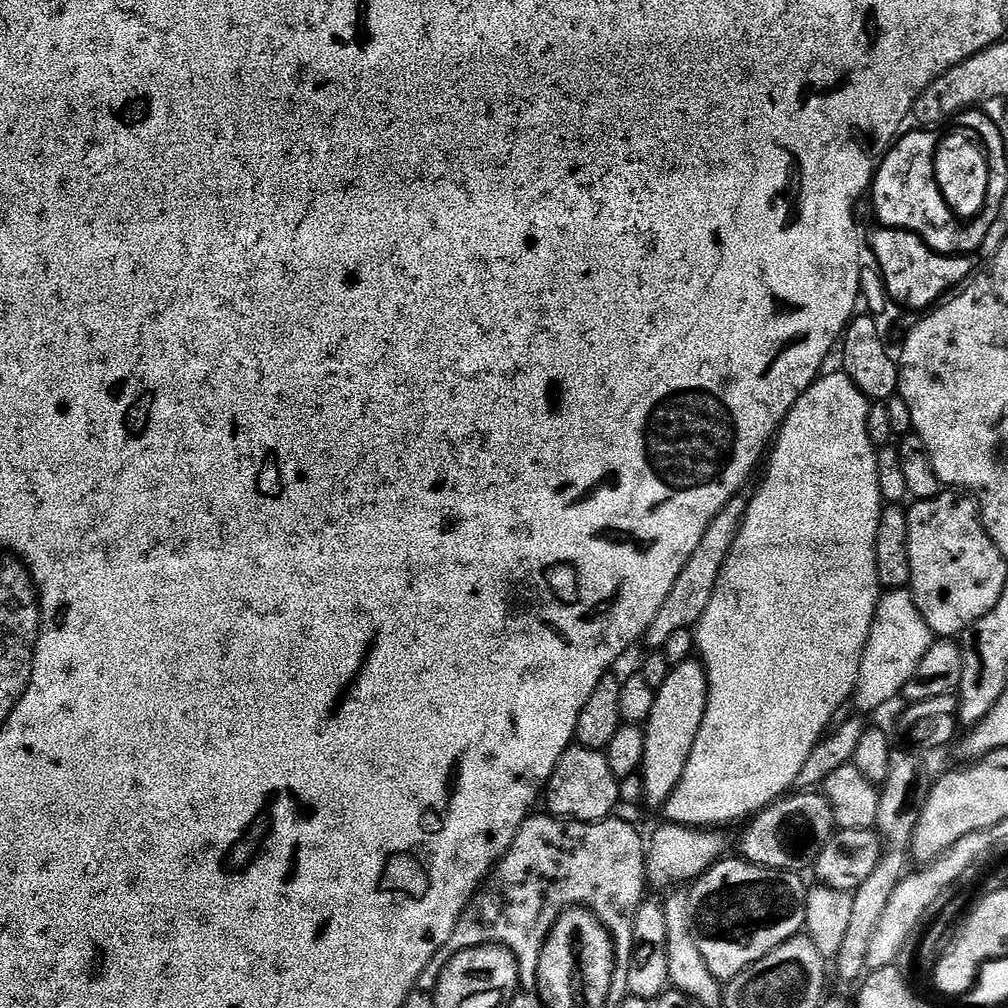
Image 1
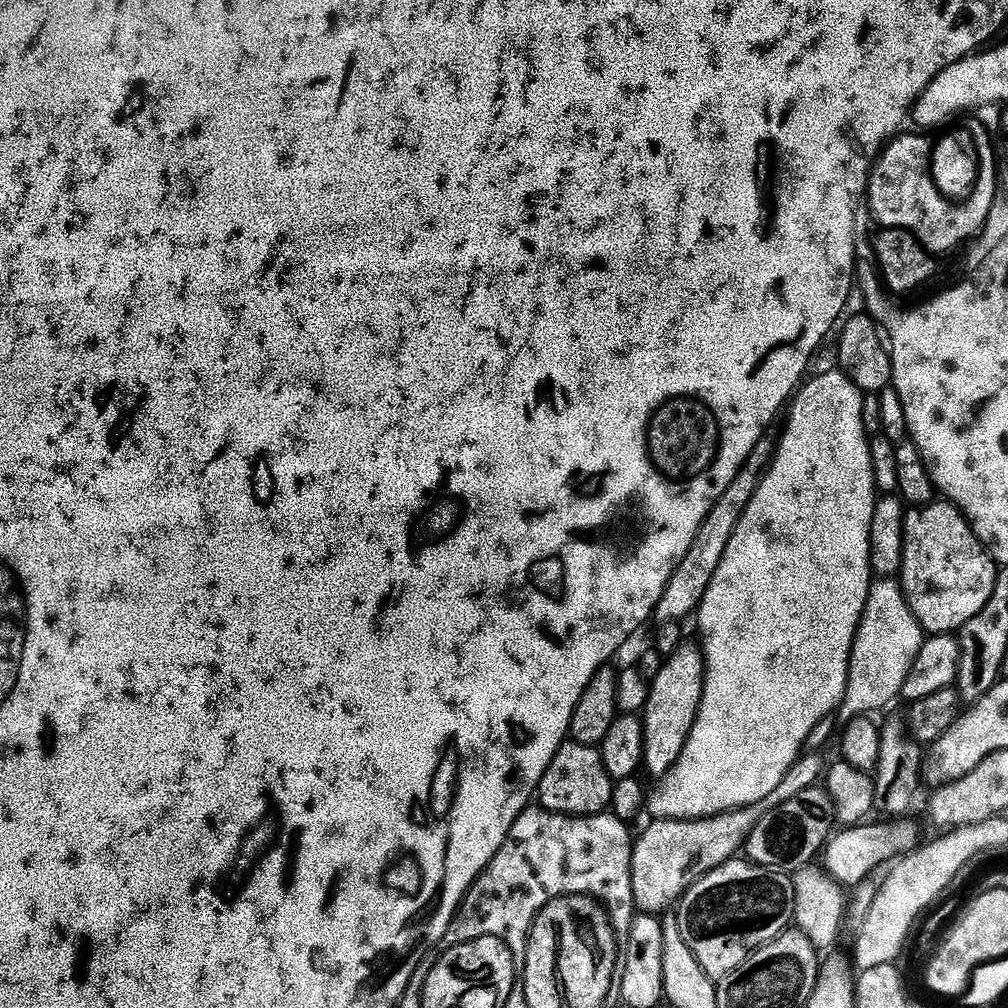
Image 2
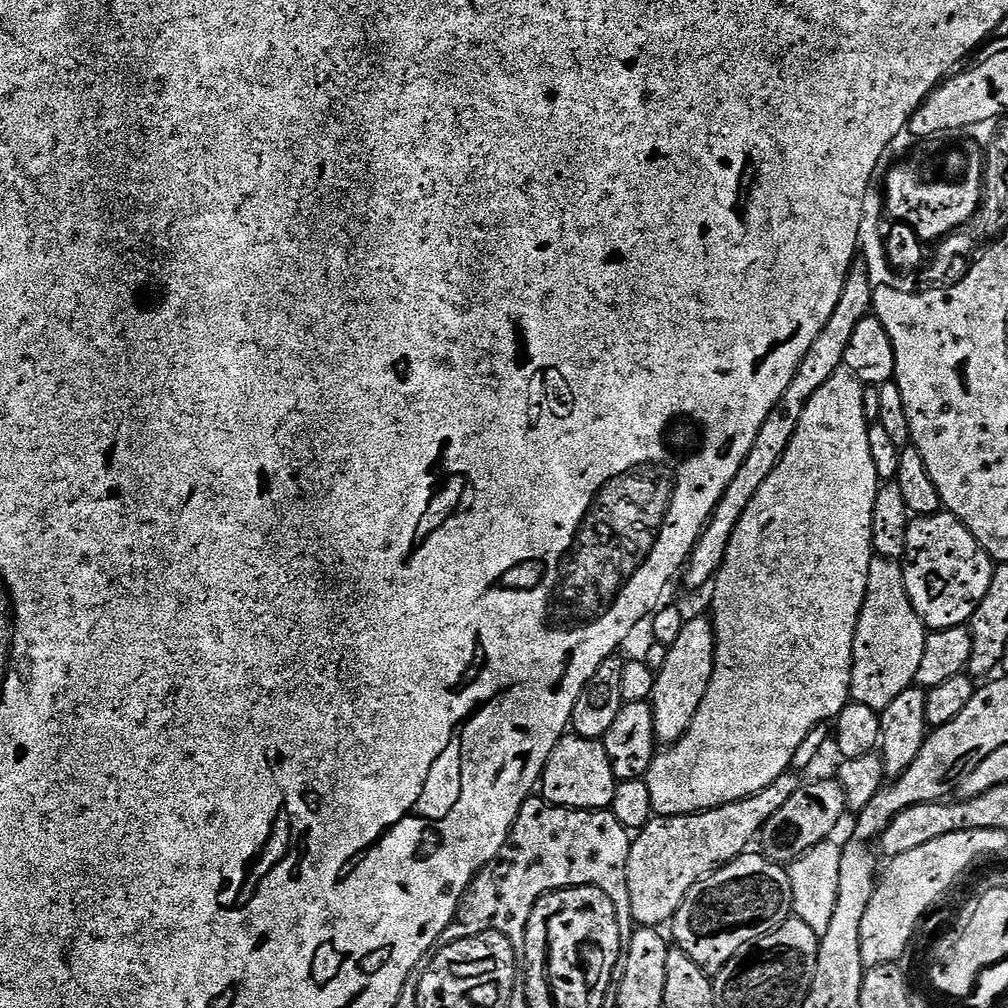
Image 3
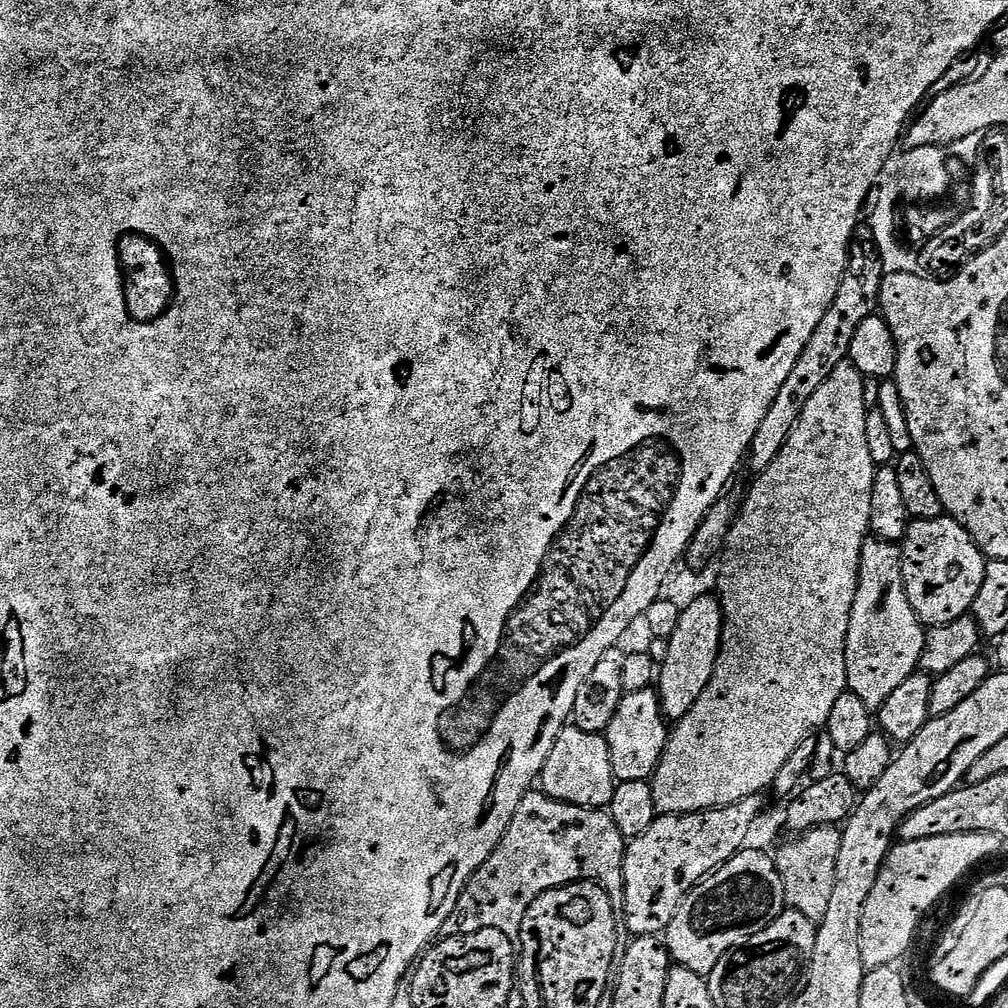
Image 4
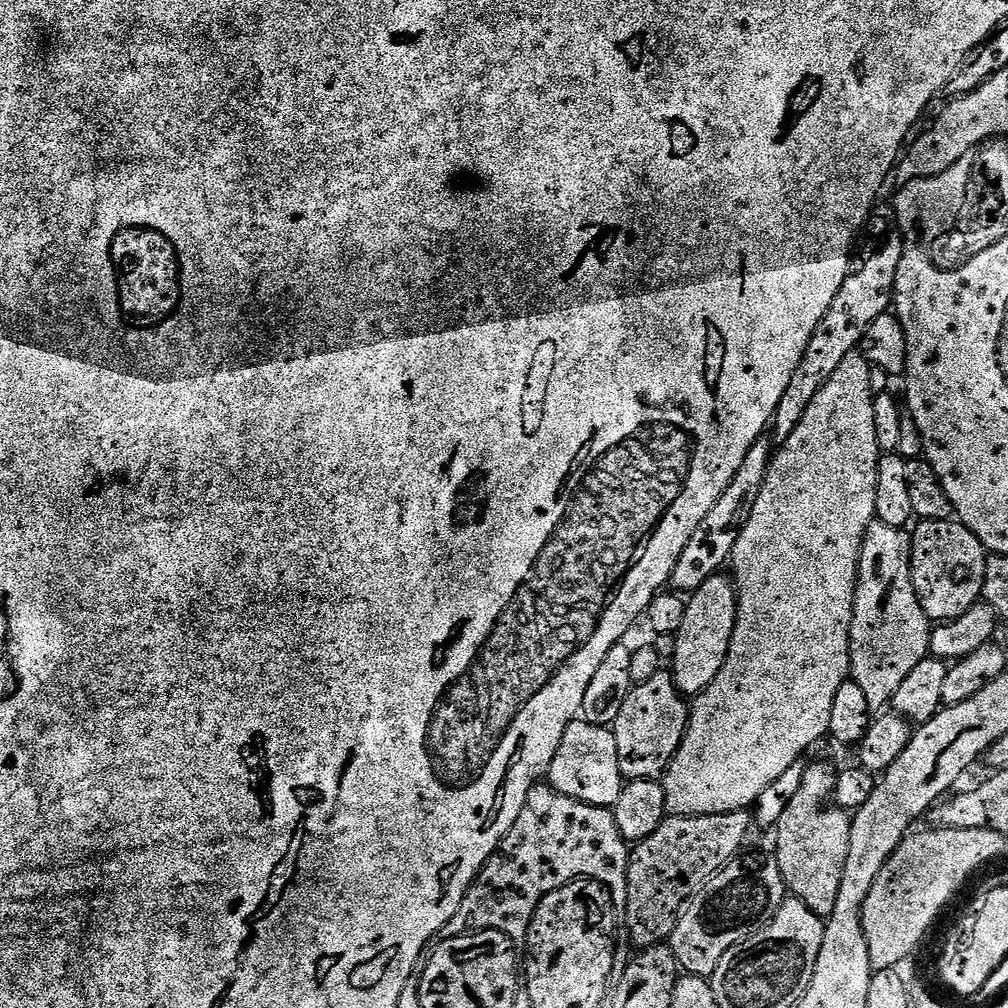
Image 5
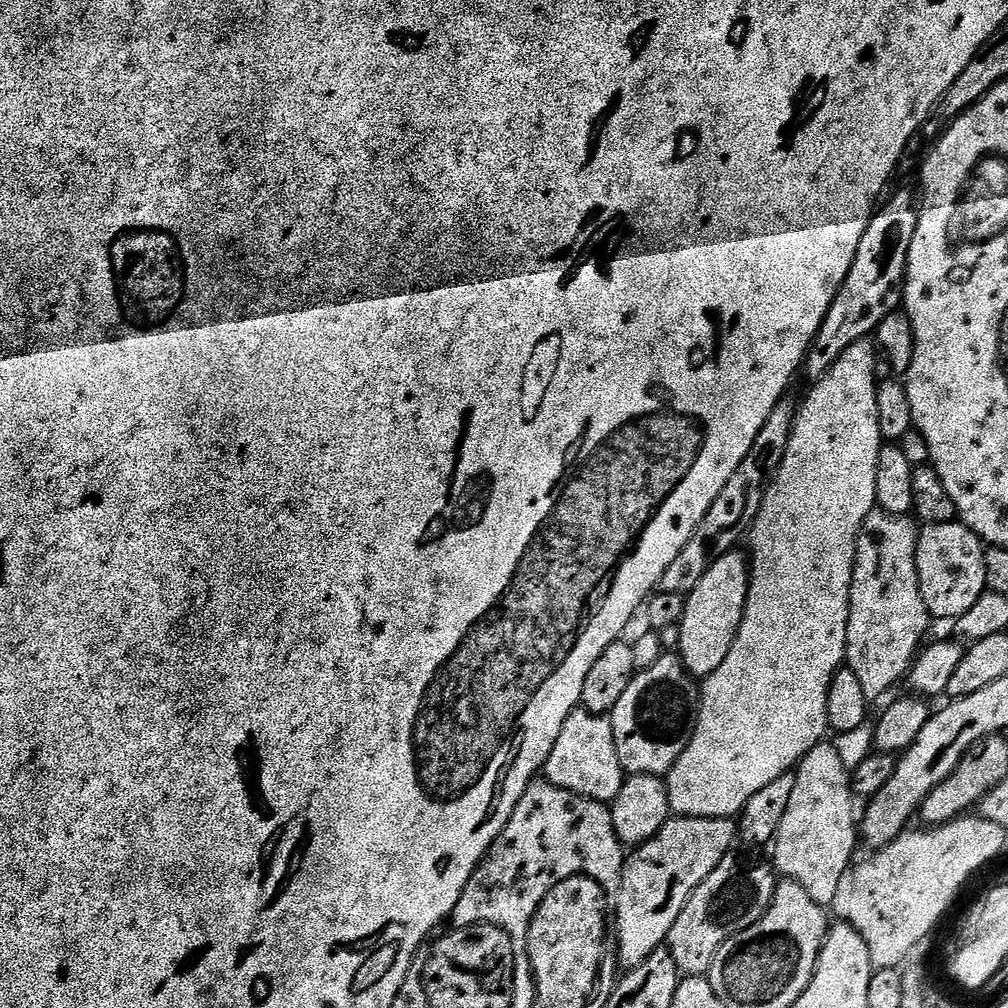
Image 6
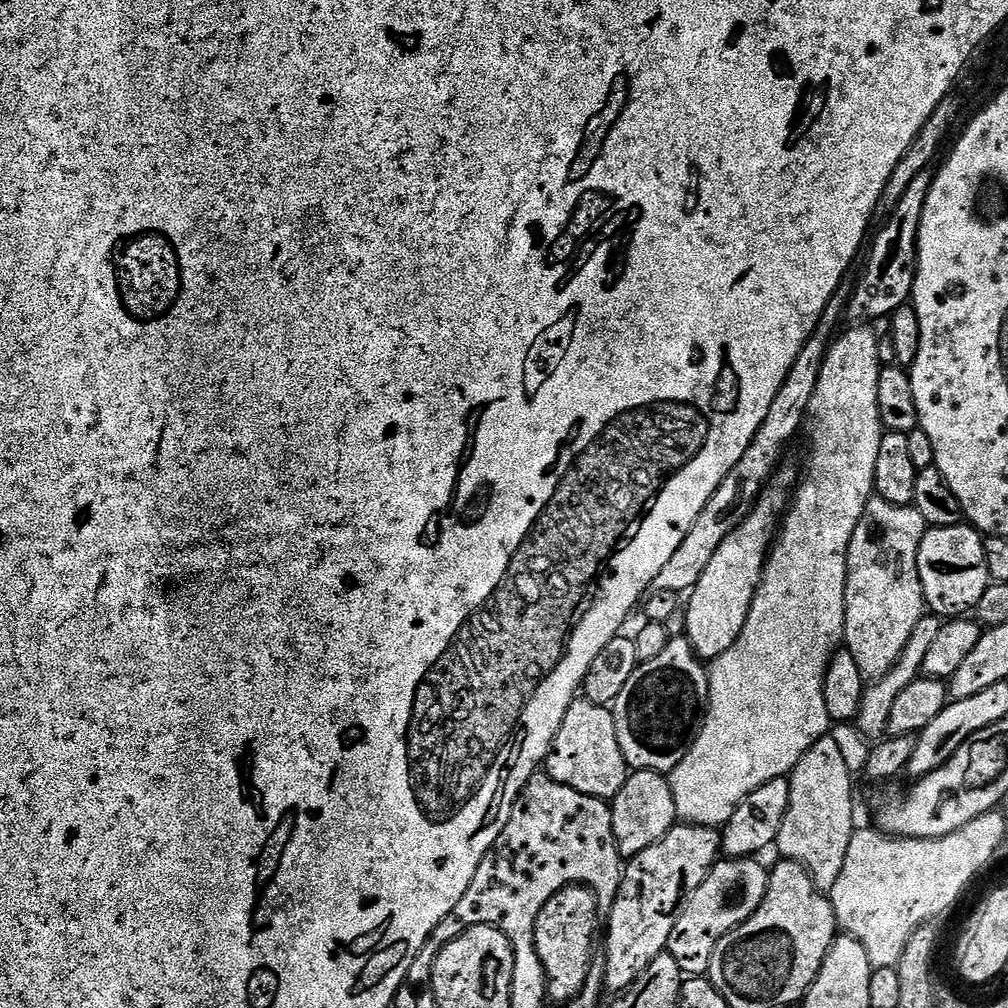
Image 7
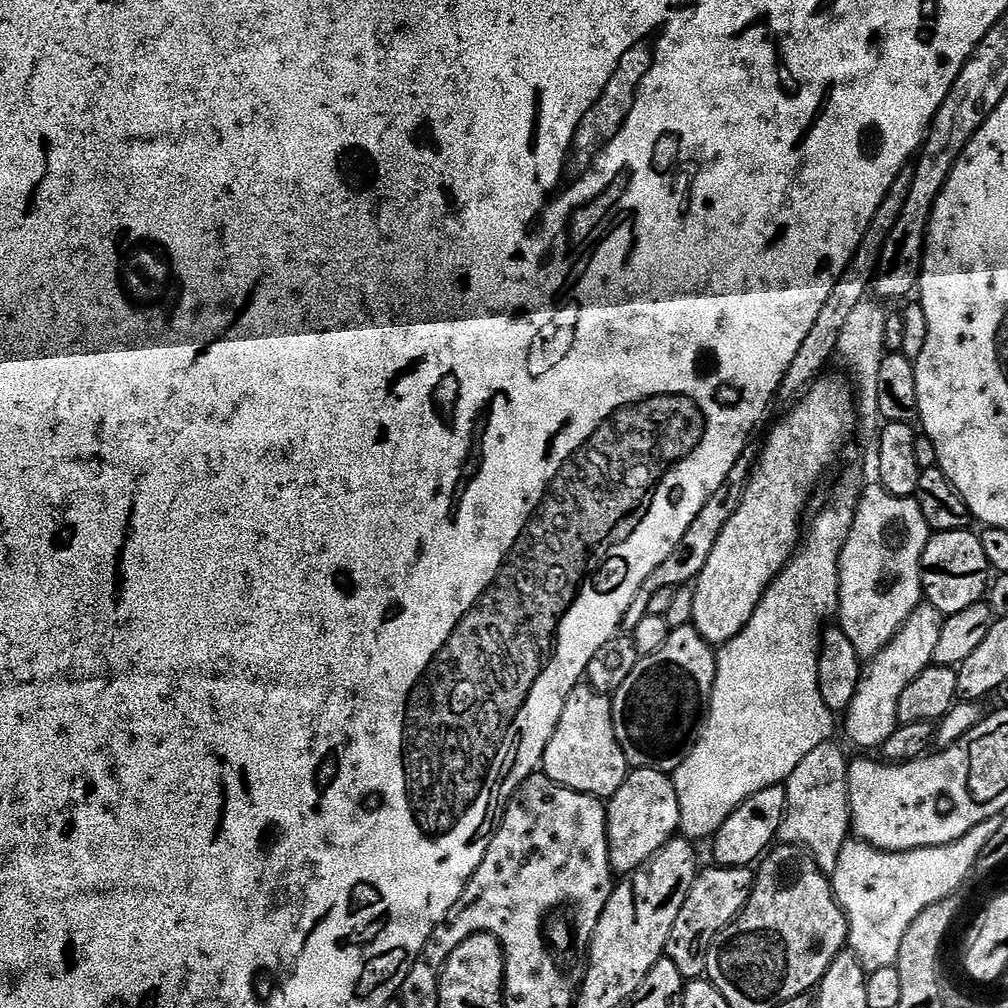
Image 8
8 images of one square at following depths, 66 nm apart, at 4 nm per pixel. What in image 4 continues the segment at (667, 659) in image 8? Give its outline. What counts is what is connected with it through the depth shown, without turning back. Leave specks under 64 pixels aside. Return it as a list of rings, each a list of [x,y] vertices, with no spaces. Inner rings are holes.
[[[655,687],[624,695],[606,733],[617,781],[651,781],[660,759],[664,757],[669,737],[670,724],[666,719],[665,706],[661,704],[661,693]]]

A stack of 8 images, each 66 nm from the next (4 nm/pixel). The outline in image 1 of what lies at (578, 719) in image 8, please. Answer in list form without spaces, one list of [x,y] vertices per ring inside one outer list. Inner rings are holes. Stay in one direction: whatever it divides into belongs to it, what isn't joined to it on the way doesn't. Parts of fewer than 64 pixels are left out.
[[[569,746],[560,755],[560,760],[552,772],[552,777],[548,779],[546,785],[546,796],[548,792],[547,811],[557,818],[566,820],[607,820],[613,815],[616,804],[621,803],[620,781],[610,770],[607,755],[603,751],[595,748],[582,748],[579,746]]]

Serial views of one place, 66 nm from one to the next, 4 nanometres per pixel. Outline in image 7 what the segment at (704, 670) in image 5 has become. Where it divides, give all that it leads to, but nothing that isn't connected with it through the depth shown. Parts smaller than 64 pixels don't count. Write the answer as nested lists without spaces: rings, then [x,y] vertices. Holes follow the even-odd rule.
[[[783,468],[775,473],[770,486],[761,492],[750,515],[733,530],[722,546],[718,546],[714,558],[710,558],[710,566],[706,566],[702,578],[698,578],[696,587],[687,597],[686,611],[683,613],[684,628],[688,631],[686,639],[697,656],[705,662],[726,654],[726,650],[734,646],[738,634],[742,634],[742,626],[746,626],[754,594],[764,576],[764,565],[768,563],[769,551],[790,503],[790,493],[798,480],[798,472]]]

